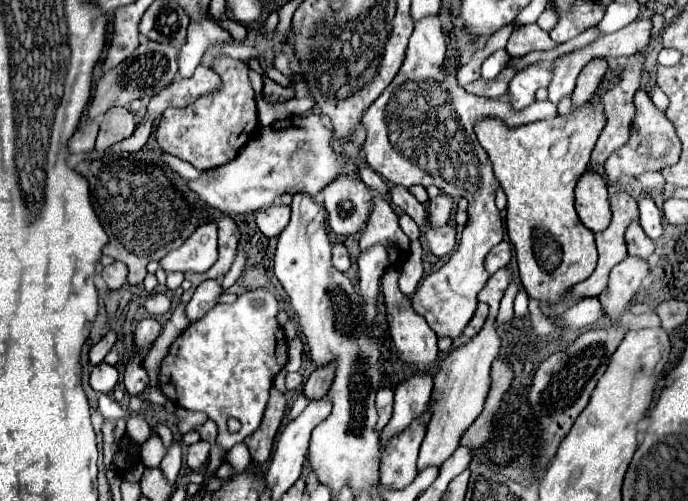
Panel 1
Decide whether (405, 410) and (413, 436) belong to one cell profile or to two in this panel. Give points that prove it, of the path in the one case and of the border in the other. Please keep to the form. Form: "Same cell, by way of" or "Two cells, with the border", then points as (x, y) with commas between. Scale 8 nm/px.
Two cells, with the border (381, 443), (406, 430), (412, 422), (417, 421), (426, 411), (427, 405), (431, 401)

